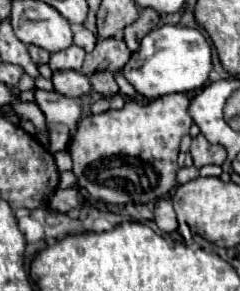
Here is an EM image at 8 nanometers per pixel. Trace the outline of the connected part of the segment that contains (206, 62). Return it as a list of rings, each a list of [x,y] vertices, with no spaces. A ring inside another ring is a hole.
[[[163,25],[153,29],[147,39],[143,39],[139,51],[127,61],[123,75],[145,99],[157,99],[171,93],[191,93],[203,89],[209,81],[211,45],[199,29],[189,29],[181,25]]]

